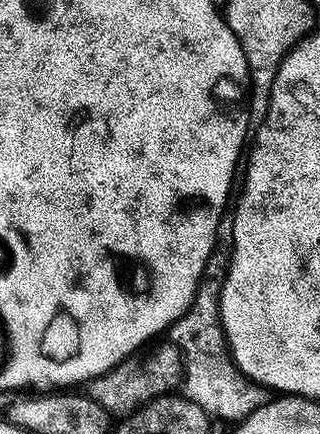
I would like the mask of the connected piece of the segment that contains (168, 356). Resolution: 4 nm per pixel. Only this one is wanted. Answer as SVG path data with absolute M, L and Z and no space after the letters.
M169 341L157 343L147 351L135 351L124 361L117 363L106 375L91 379L88 384L90 398L95 399L111 416L125 417L143 407L145 403L151 403L161 395L171 394L184 378L182 352Z

